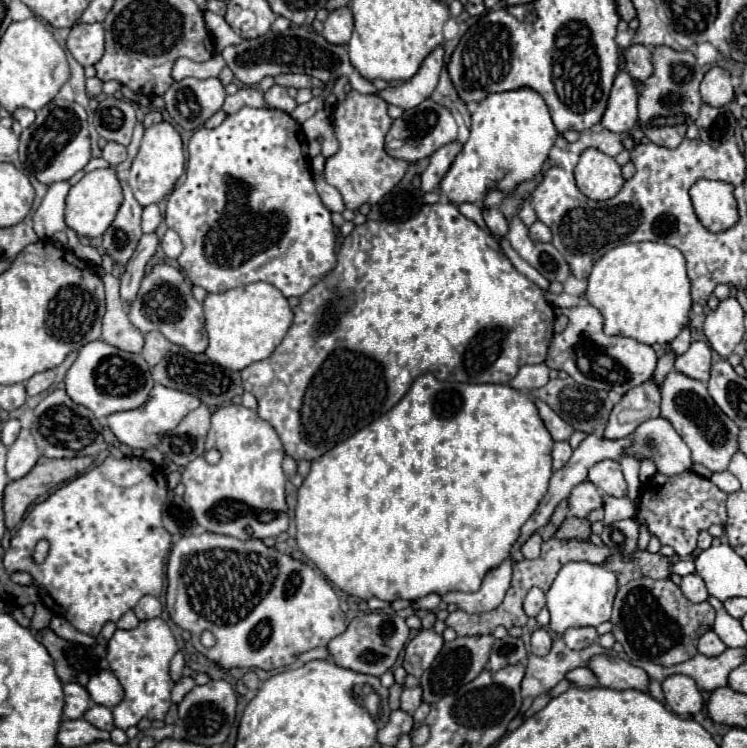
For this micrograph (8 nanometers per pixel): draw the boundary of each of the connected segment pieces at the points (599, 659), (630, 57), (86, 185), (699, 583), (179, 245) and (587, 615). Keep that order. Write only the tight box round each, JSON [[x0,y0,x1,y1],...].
[[587,656,649,692],[623,44,651,80],[65,168,123,238],[680,573,709,602],[161,230,183,258],[547,562,617,634]]

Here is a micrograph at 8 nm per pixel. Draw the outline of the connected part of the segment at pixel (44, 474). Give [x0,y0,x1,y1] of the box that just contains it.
[3,456,93,530]

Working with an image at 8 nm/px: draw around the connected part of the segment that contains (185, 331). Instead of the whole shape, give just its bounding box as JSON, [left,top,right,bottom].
[129,264,207,354]

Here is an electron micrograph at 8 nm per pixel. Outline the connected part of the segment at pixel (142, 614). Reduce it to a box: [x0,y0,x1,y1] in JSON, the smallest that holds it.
[135,596,161,620]

